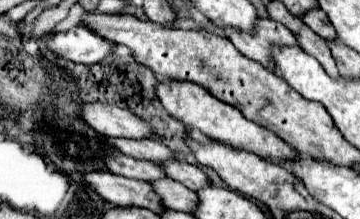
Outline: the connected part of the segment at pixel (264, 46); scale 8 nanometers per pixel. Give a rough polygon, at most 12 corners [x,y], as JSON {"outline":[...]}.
{"outline":[[258,19],[254,35],[224,27],[222,35],[246,57],[272,67],[270,47],[296,45],[278,21]]}

